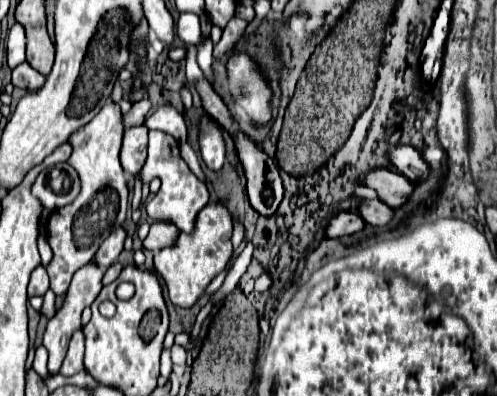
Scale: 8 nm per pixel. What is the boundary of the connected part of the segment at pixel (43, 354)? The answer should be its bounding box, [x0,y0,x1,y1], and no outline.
[34,347,49,379]

